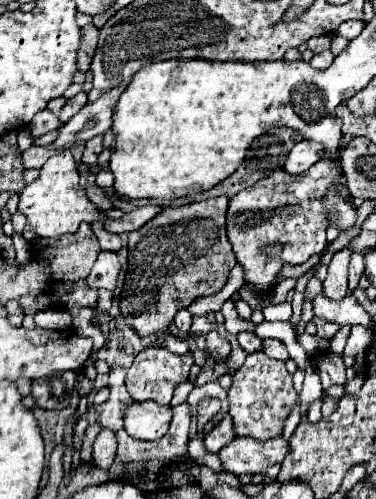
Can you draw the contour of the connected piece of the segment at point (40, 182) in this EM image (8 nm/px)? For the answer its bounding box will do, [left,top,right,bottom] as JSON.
[18,149,100,239]

